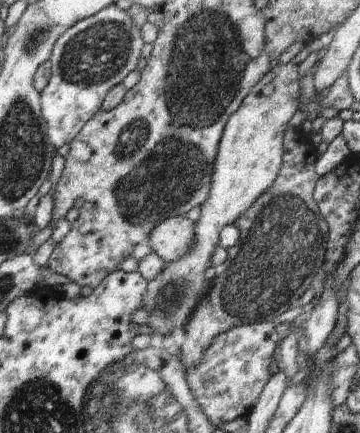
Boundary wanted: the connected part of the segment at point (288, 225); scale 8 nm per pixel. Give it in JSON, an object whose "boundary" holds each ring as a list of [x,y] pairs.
{"boundary":[[[287,129],[283,138],[282,167],[278,178],[272,182],[272,186],[262,194],[250,210],[246,210],[238,220],[233,223],[240,231],[238,242],[227,248],[228,258],[215,270],[214,284],[200,298],[196,304],[190,320],[178,333],[181,357],[186,368],[196,368],[200,364],[204,350],[214,342],[216,336],[222,332],[250,324],[250,322],[271,322],[276,316],[299,305],[299,300],[306,290],[313,287],[316,281],[316,273],[325,263],[326,248],[328,248],[328,226],[324,216],[320,214],[318,204],[314,201],[313,194],[319,176],[315,172],[317,159],[321,154],[318,148],[310,141],[309,135],[298,129]]]}

